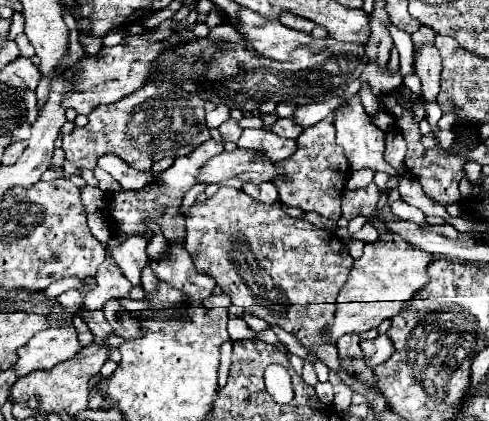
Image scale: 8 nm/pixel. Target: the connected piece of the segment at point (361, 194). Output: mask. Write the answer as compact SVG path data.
M374 182L368 184L368 190L356 190L356 192L344 192L342 196L342 216L346 220L352 220L356 216L366 216L370 222L382 220L376 214L376 204L378 204L378 188Z

